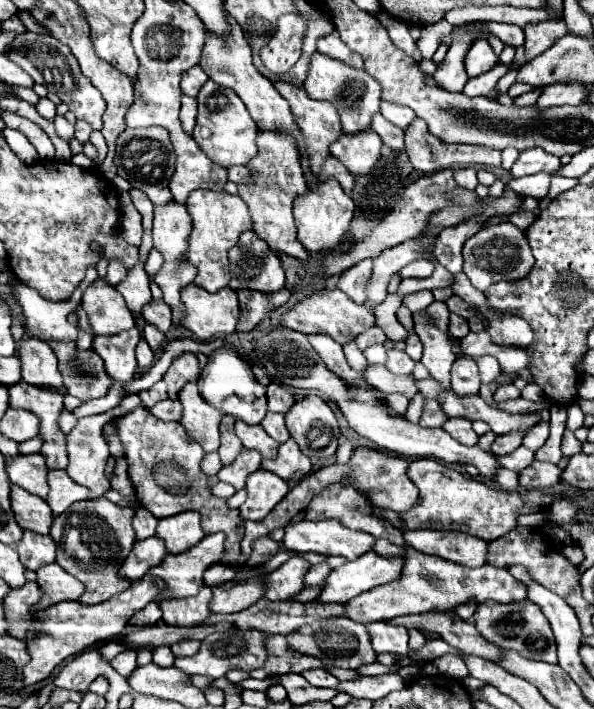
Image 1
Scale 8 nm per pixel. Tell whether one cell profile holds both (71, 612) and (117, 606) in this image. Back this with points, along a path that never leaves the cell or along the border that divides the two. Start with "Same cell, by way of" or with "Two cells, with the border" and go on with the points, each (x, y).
Same cell, by way of (95, 613)

